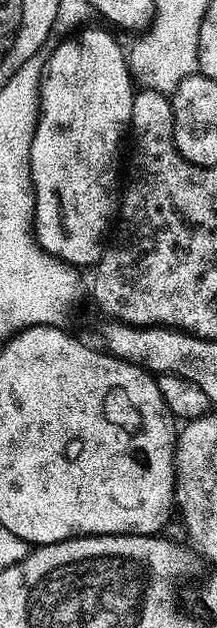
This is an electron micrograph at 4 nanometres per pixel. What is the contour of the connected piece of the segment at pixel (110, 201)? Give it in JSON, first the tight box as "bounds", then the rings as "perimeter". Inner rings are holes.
{"bounds":[30,27,134,269],"perimeter":[[[91,27],[73,34],[76,35],[73,39],[58,44],[52,57],[47,58],[40,84],[40,117],[36,120],[34,141],[30,145],[30,173],[32,174],[32,188],[36,191],[36,218],[34,220],[36,241],[46,253],[50,253],[55,259],[61,259],[63,263],[72,264],[77,269],[88,269],[98,262],[100,252],[106,246],[104,234],[107,231],[109,234],[110,224],[118,211],[118,200],[122,191],[118,183],[116,187],[116,150],[120,147],[120,138],[123,135],[125,138],[132,121],[132,96],[134,94],[134,82],[129,71],[129,60],[126,58],[125,48],[120,48],[120,43],[111,35],[113,34],[111,30],[99,31],[98,28]]]}

